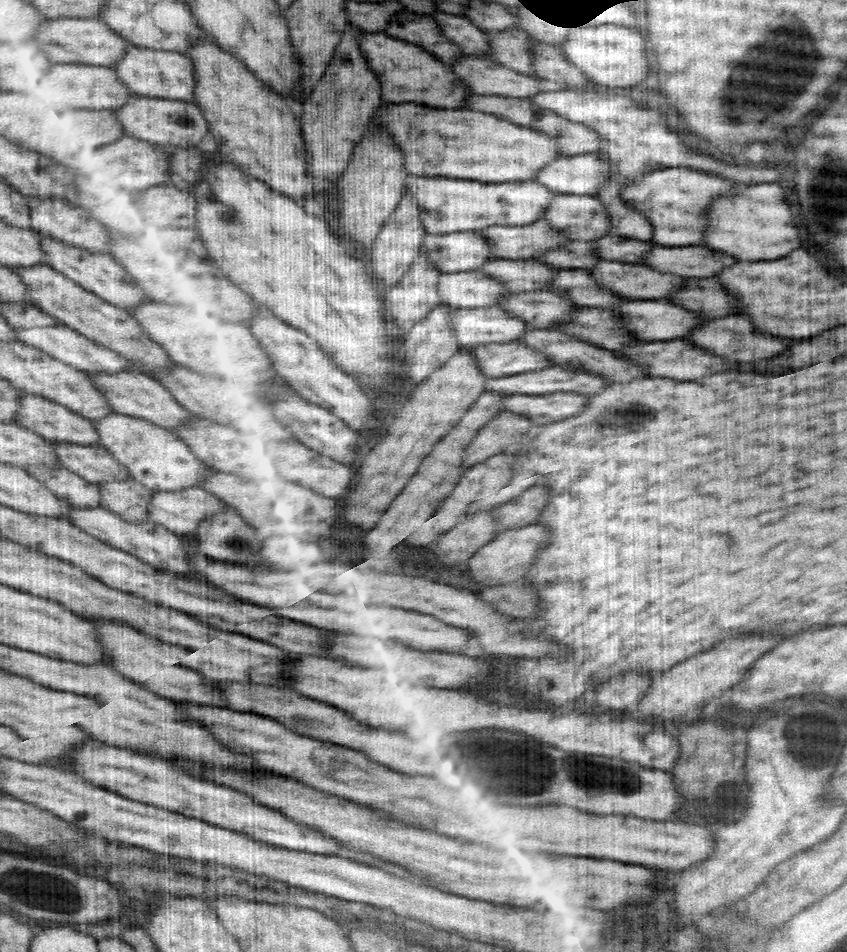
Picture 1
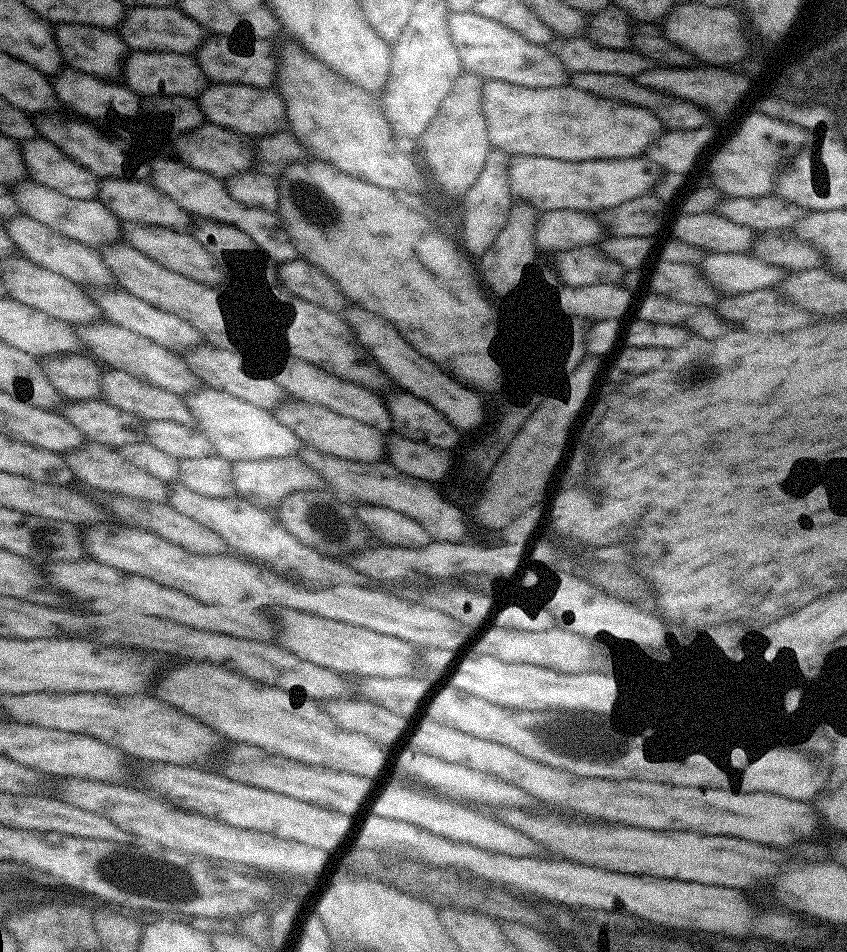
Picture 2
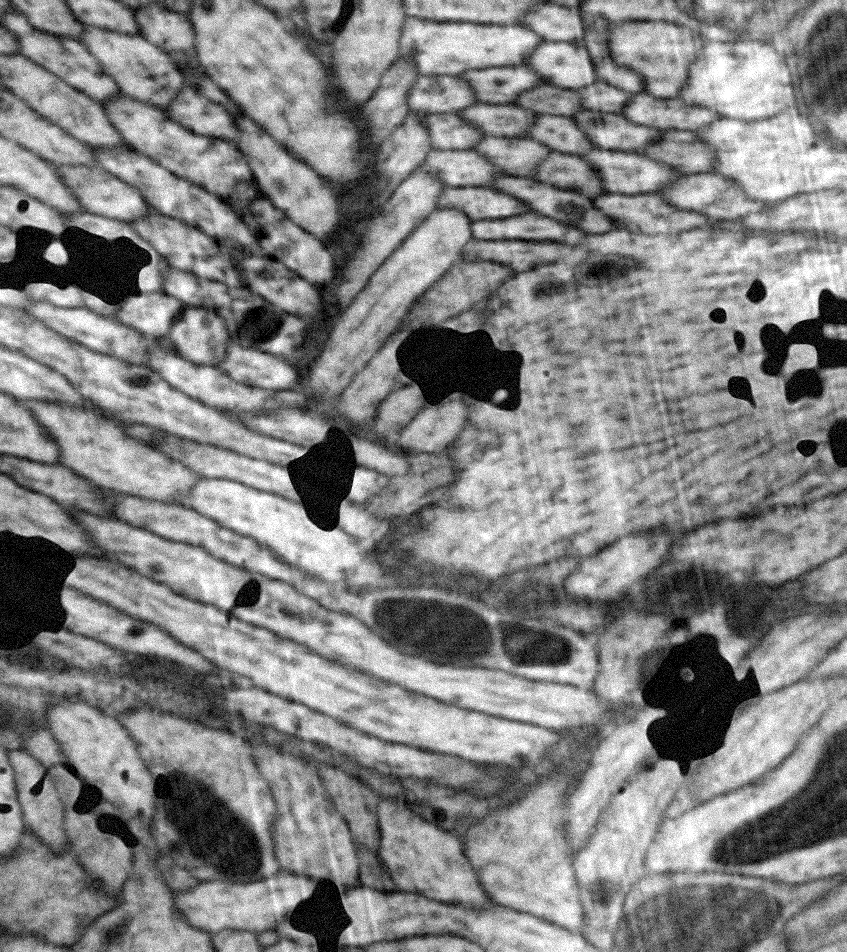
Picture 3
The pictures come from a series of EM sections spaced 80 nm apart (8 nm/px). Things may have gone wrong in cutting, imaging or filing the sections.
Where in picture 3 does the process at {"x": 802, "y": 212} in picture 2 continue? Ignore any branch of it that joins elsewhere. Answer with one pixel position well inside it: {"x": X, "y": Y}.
{"x": 674, "y": 114}

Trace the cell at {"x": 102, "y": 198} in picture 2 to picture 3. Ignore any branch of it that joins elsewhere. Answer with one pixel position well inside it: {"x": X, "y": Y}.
{"x": 44, "y": 10}

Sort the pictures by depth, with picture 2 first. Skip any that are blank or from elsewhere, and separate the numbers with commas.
2, 1, 3

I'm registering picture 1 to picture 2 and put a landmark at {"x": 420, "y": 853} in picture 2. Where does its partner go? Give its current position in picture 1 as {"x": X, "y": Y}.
{"x": 346, "y": 892}

